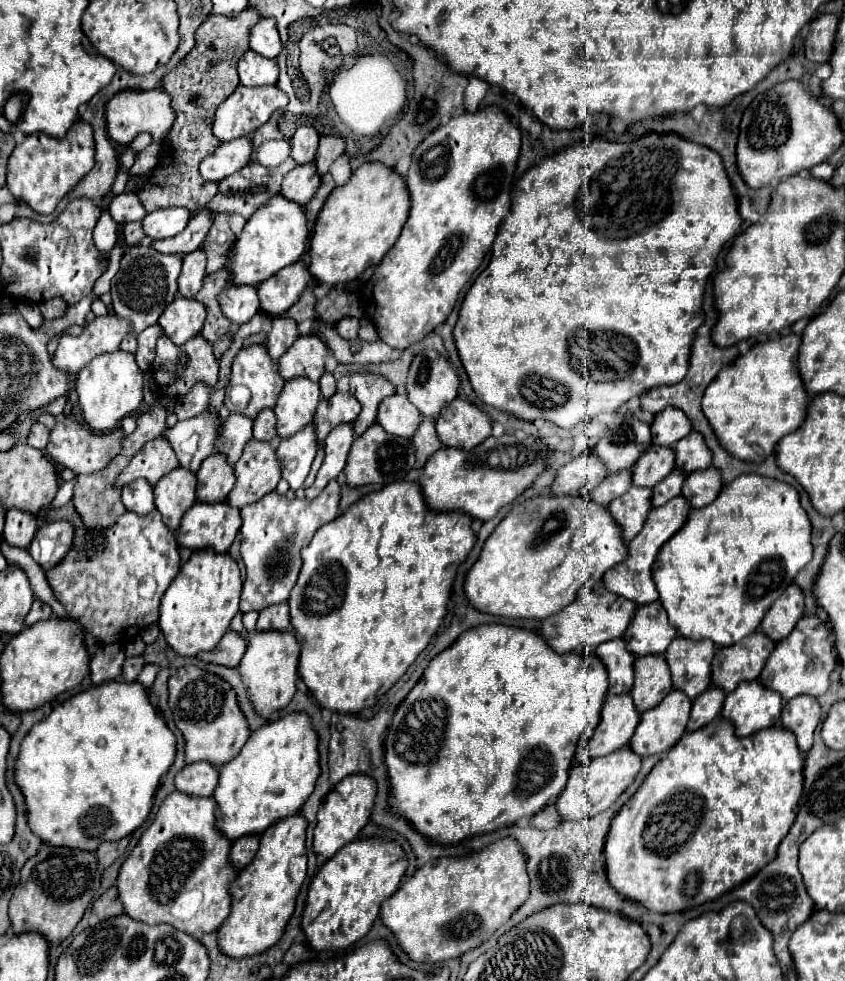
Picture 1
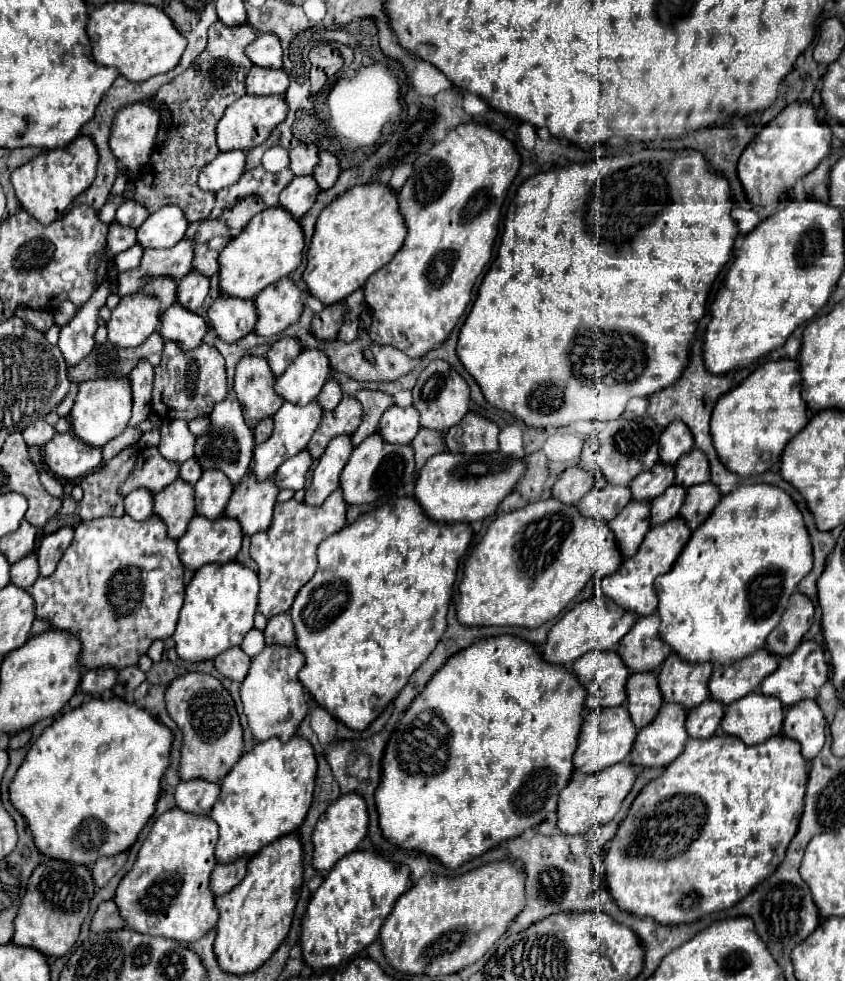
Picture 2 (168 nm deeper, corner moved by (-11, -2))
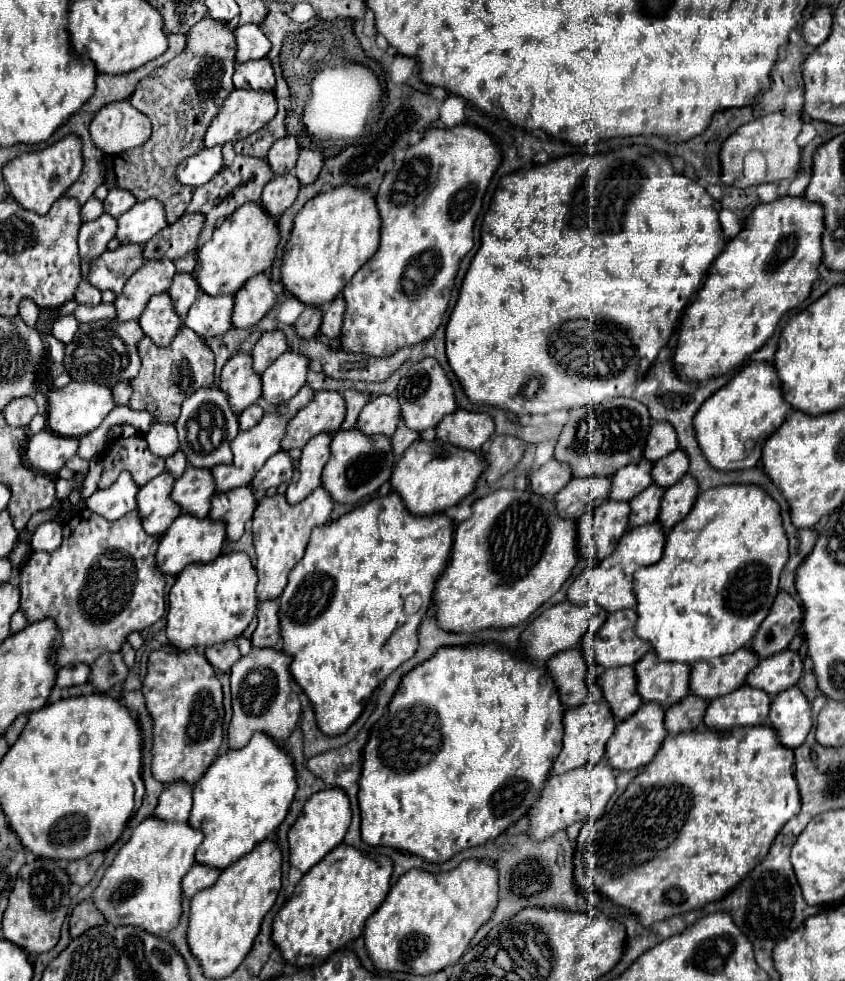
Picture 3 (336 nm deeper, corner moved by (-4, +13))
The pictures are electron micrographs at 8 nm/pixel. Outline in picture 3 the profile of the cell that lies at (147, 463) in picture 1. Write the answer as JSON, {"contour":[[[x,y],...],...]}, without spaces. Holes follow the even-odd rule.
{"contour":[[[143,434],[117,438],[107,450],[103,450],[101,460],[105,468],[99,480],[99,488],[109,488],[123,470],[131,472],[137,486],[145,486],[165,470],[165,458],[149,452]]]}

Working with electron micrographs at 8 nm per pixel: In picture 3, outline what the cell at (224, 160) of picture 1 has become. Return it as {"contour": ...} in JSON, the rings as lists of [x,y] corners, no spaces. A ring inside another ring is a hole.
{"contour":[[[215,146],[215,148],[203,148],[195,156],[183,160],[175,174],[181,184],[197,188],[207,184],[221,168],[223,168],[221,146]]]}

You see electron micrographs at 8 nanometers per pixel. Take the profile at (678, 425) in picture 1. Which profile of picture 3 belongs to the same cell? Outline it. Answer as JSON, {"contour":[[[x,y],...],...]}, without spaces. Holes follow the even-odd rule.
{"contour":[[[655,422],[651,426],[651,432],[649,432],[649,438],[647,438],[647,446],[645,446],[643,456],[649,462],[657,462],[659,458],[671,454],[677,448],[679,448],[679,444],[675,444],[675,428],[671,428],[671,424]]]}

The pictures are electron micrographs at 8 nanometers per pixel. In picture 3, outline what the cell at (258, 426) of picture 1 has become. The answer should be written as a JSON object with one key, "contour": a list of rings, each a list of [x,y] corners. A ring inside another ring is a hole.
{"contour":[[[253,404],[253,406],[245,408],[243,414],[239,416],[239,426],[241,426],[241,430],[249,430],[249,428],[253,428],[261,418],[263,418],[263,408],[261,408],[259,404]]]}

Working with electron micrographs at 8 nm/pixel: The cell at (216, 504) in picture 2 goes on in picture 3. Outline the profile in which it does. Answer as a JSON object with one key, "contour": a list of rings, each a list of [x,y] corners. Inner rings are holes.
{"contour":[[[191,468],[175,482],[171,498],[181,506],[183,512],[197,518],[205,518],[211,510],[211,496],[215,494],[215,478],[209,468]]]}

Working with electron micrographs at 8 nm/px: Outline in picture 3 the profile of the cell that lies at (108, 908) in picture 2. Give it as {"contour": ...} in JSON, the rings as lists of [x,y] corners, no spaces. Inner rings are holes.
{"contour":[[[85,900],[73,910],[71,920],[69,920],[69,930],[71,930],[71,936],[75,938],[75,936],[83,934],[85,930],[89,930],[93,926],[101,926],[101,924],[105,924],[103,914],[95,908],[93,900]]]}

